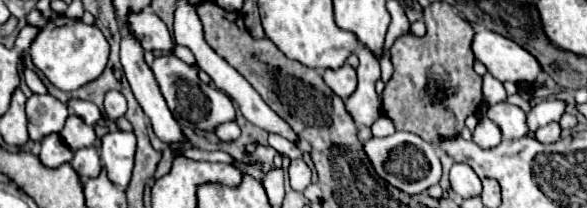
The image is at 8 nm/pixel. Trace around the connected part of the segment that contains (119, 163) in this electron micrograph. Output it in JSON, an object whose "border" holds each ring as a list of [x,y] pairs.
{"border":[[[109,131],[101,137],[101,161],[107,177],[121,189],[129,185],[135,155],[135,135],[129,131]]]}

